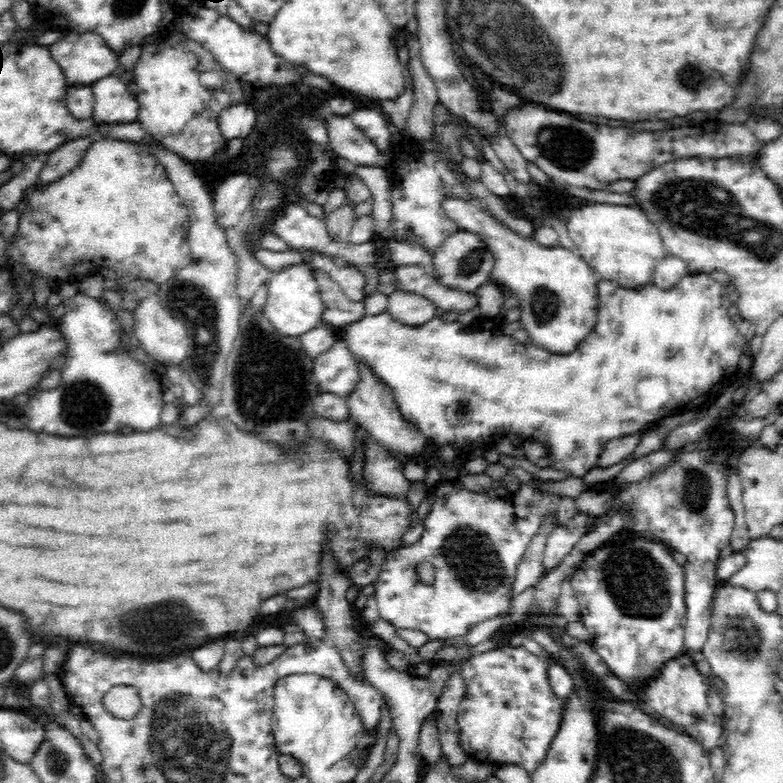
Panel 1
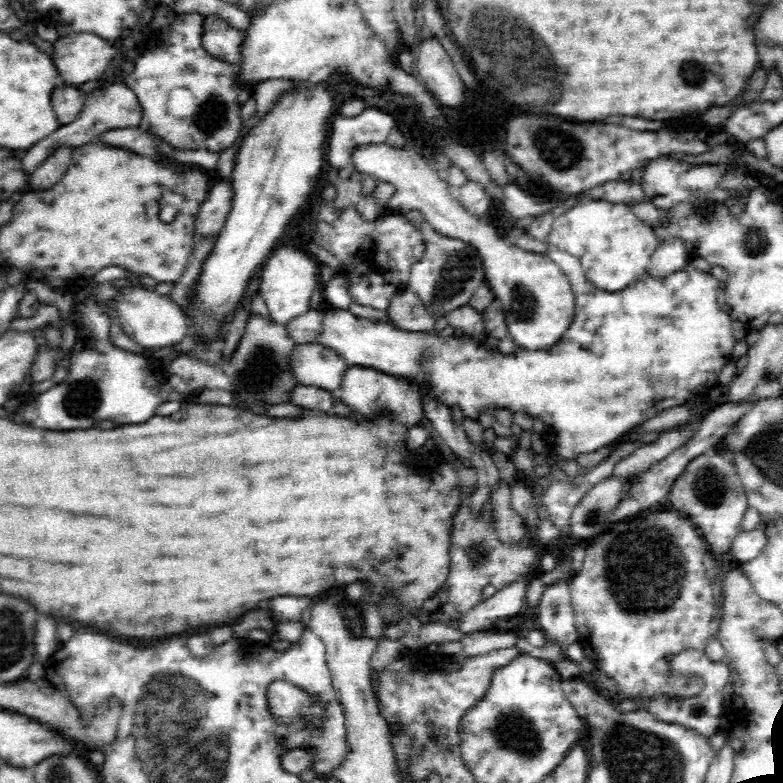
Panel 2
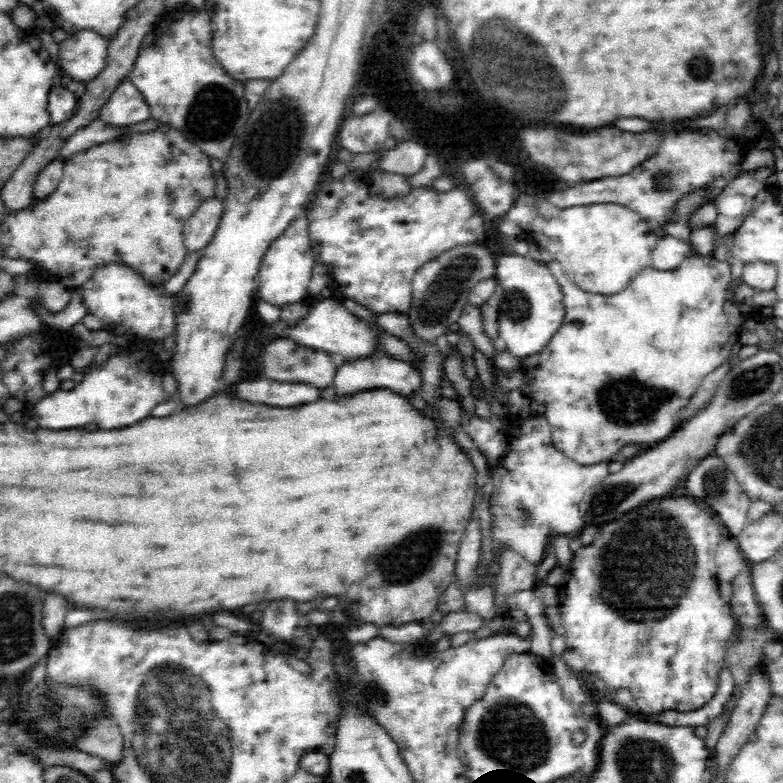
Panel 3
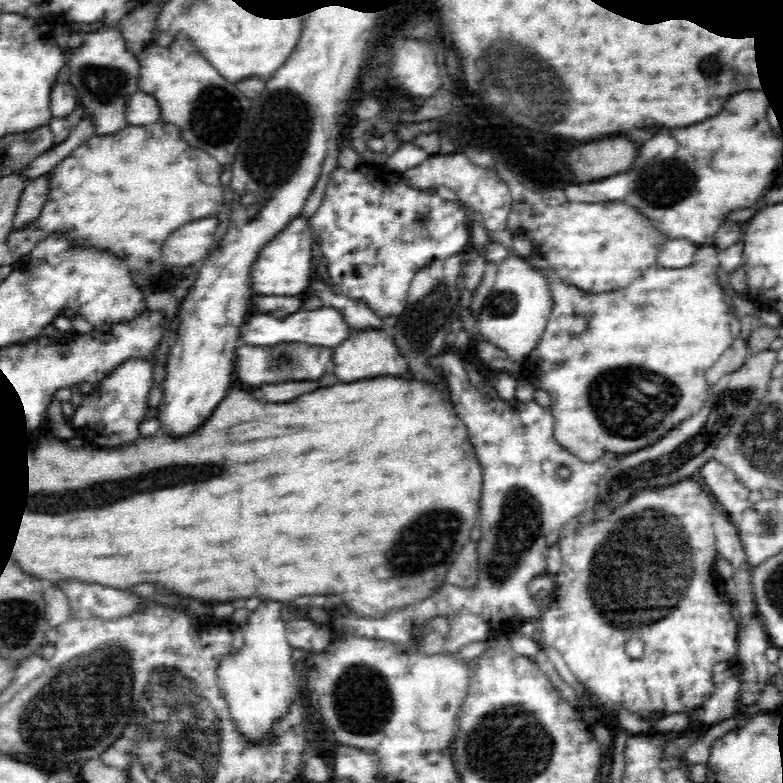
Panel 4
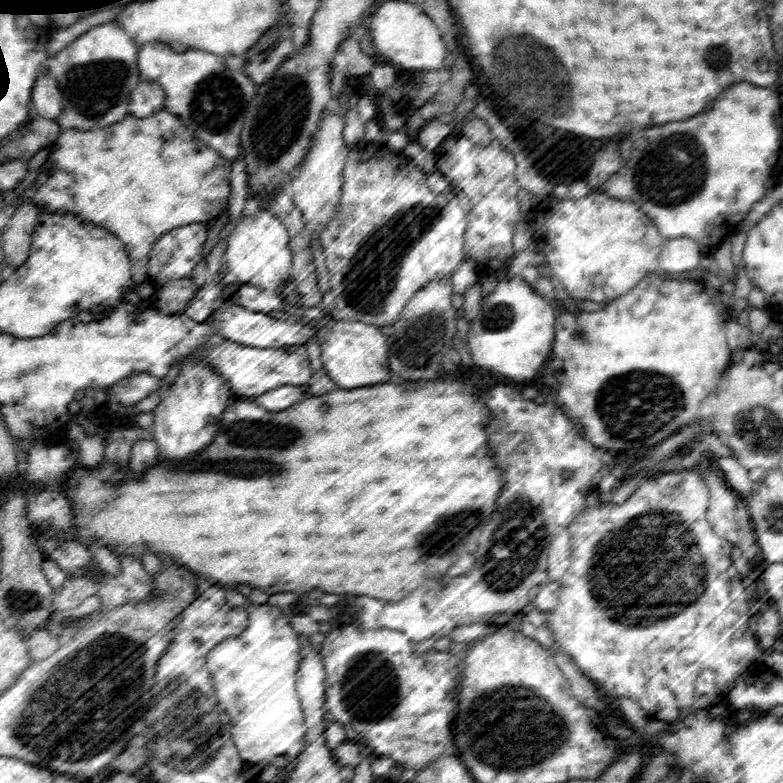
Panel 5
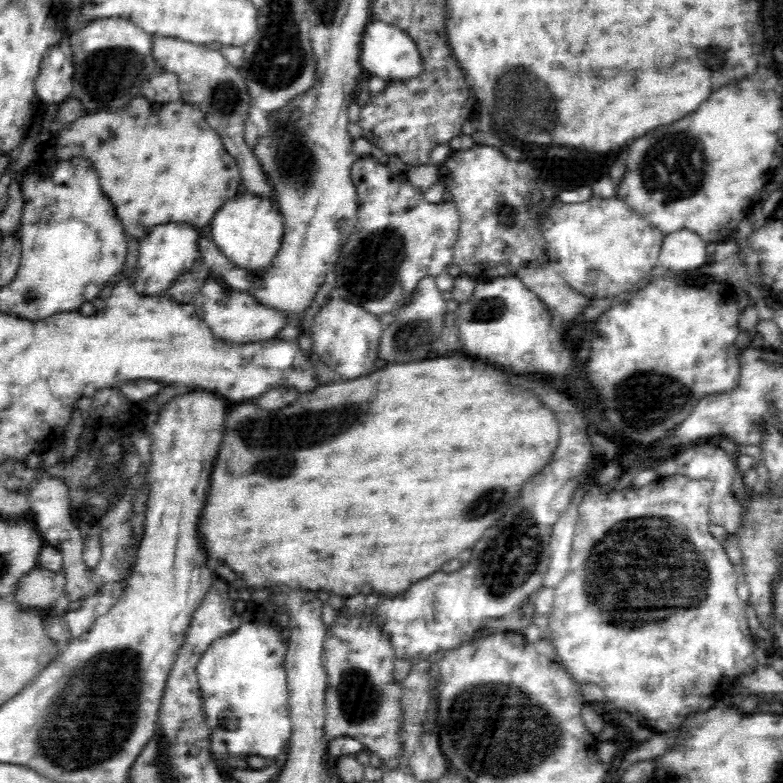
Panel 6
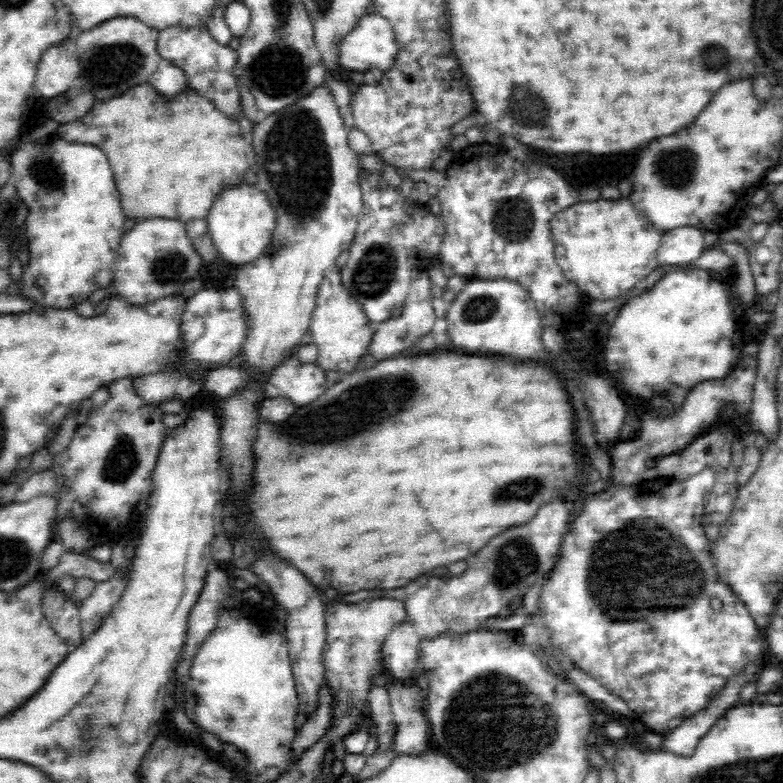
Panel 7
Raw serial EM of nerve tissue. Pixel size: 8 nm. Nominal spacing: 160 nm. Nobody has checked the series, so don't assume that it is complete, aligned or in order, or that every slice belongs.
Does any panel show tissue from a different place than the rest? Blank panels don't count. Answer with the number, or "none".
none

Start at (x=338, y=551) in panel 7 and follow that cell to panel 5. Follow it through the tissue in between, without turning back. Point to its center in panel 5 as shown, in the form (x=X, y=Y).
(x=364, y=493)

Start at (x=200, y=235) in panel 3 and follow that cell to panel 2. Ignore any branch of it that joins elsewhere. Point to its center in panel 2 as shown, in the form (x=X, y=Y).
(x=210, y=219)

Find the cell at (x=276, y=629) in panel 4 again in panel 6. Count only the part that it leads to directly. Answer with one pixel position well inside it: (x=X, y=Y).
(x=245, y=675)

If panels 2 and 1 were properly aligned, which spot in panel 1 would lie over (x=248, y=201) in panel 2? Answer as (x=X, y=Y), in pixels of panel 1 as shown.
(x=251, y=201)

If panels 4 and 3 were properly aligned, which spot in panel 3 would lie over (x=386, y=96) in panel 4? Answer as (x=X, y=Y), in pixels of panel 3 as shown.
(x=389, y=91)

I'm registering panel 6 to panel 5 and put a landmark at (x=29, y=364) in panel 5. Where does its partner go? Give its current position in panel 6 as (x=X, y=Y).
(x=28, y=363)

